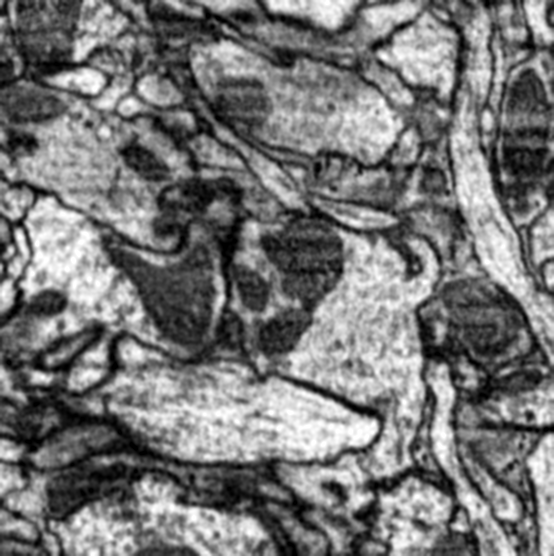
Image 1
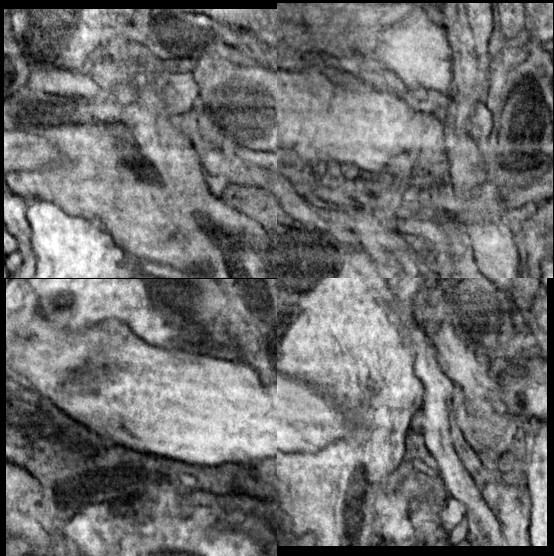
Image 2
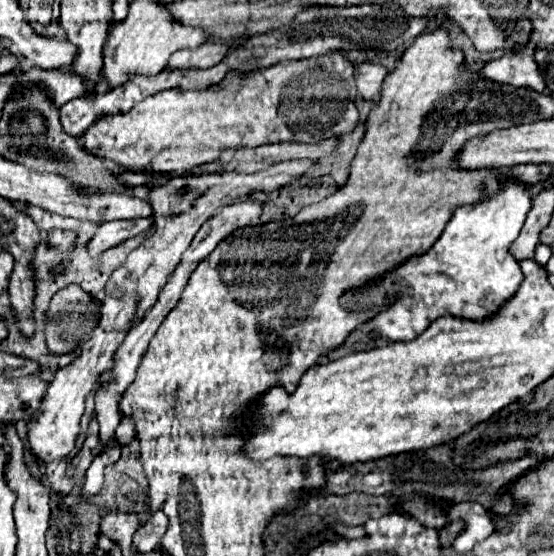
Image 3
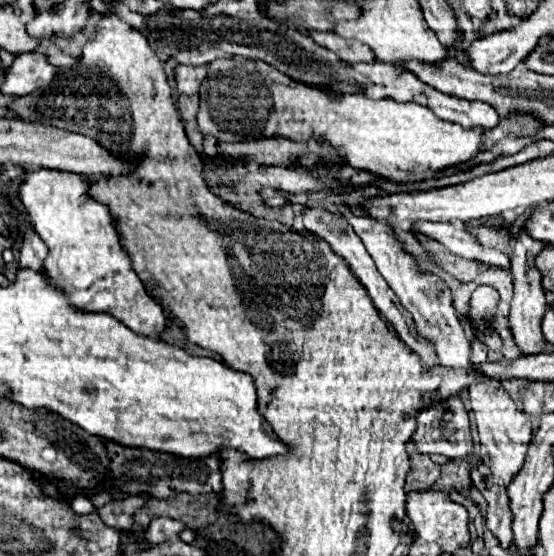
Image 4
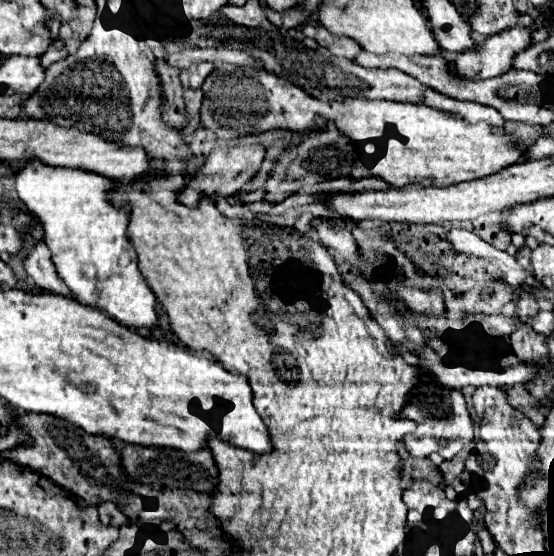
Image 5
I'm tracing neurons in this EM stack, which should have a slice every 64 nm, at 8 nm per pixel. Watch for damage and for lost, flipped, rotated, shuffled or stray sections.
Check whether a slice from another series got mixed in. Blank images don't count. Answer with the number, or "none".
none

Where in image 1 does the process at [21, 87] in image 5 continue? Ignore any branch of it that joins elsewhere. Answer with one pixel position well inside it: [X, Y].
[84, 80]

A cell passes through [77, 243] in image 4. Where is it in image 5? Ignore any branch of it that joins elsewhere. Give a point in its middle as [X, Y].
[87, 236]

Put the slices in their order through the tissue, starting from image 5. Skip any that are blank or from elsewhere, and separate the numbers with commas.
5, 4, 3, 2, 1

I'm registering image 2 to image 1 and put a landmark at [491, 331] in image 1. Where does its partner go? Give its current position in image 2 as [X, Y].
[483, 321]

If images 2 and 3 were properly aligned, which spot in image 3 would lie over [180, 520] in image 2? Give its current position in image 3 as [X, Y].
[379, 519]

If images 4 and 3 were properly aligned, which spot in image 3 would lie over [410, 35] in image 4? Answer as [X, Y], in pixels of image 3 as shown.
[143, 35]

